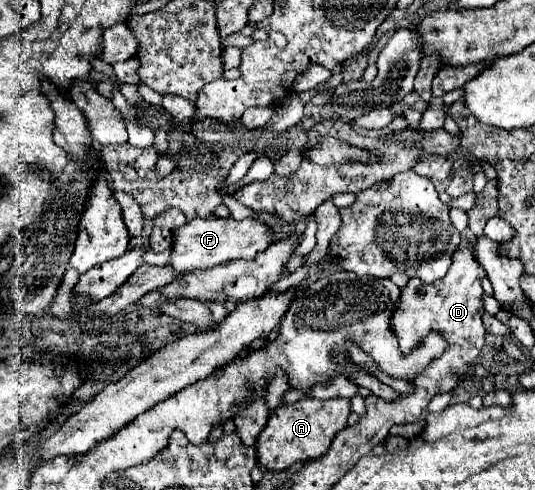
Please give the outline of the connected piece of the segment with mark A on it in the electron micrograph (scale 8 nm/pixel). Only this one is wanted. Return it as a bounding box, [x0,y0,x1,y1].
[256,399,350,469]

